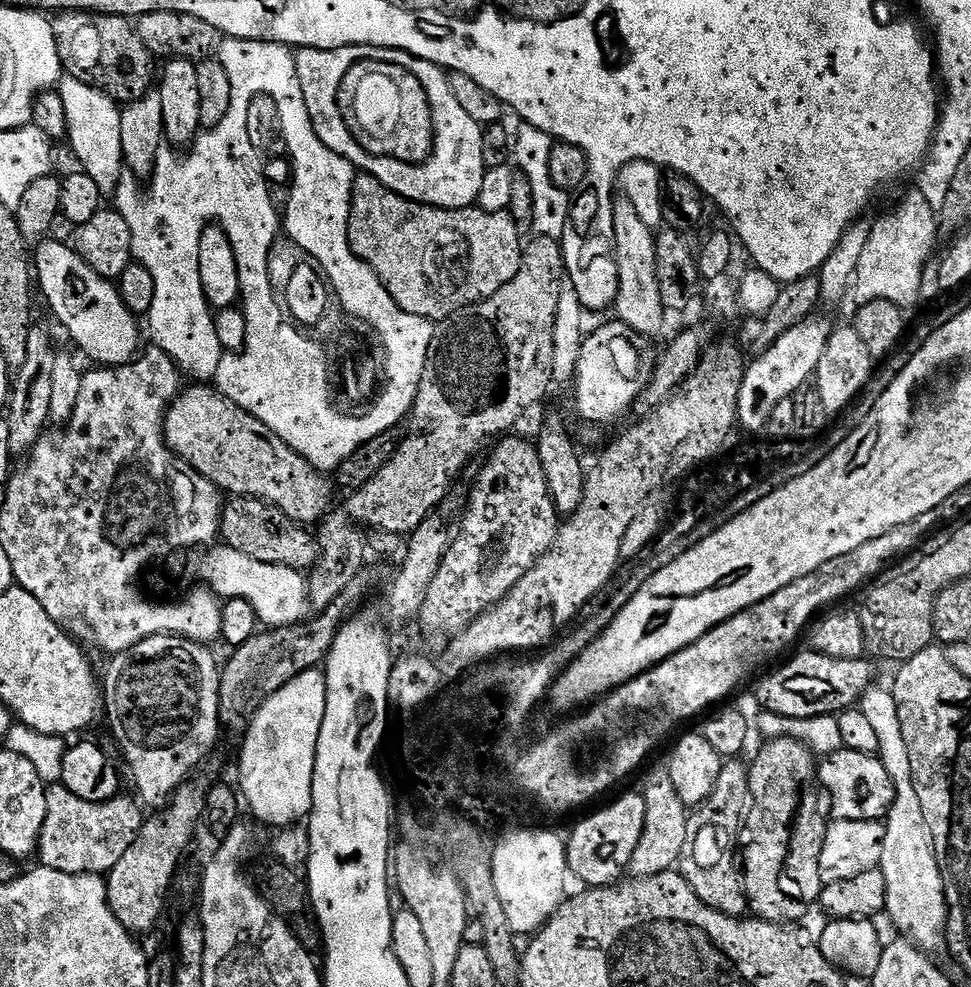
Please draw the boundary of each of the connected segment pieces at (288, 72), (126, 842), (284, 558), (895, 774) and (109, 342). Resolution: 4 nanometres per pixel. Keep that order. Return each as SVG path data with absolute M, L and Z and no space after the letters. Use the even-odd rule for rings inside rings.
M224 38L221 42L218 59L222 66L226 68L226 72L230 76L230 86L233 87L230 108L226 111L226 116L222 118L222 122L213 128L201 131L197 135L190 148L192 153L185 160L176 153L179 151L173 150L168 146L162 147L157 154L156 165L150 177L148 185L152 185L148 188L148 196L143 196L140 193L138 186L140 184L132 178L121 179L120 183L116 185L114 193L114 199L116 199L116 204L114 204L115 211L123 214L126 218L126 226L130 226L132 255L135 263L144 264L146 270L150 270L150 274L154 278L154 286L156 287L154 290L154 306L150 306L146 317L146 323L148 323L152 338L151 343L171 357L185 375L190 374L192 377L198 378L199 380L197 381L199 383L209 383L212 381L210 379L216 375L214 387L217 392L222 393L226 398L230 398L230 402L242 406L242 410L254 414L254 418L261 420L275 436L282 438L286 442L286 446L290 446L298 455L304 456L320 472L332 474L335 473L337 466L342 462L346 462L346 458L350 458L350 454L354 454L354 450L358 450L358 446L370 442L370 438L378 438L384 432L393 431L397 427L395 424L400 419L401 423L411 413L412 404L415 402L416 395L418 394L418 386L422 382L422 370L428 361L428 351L430 350L434 324L433 321L426 318L418 318L418 314L406 314L406 310L402 310L398 306L398 302L394 302L394 298L390 298L386 286L382 286L382 282L378 282L378 274L374 274L374 270L370 270L370 266L366 262L362 262L352 253L352 247L348 241L348 223L350 222L350 206L352 205L352 183L356 181L358 172L351 159L347 160L344 154L330 150L318 138L316 124L310 118L308 107L306 106L306 98L302 94L302 82L298 78L296 57L293 49L289 45L275 44L274 42ZM280 148L288 148L288 156L292 159L292 185L288 188L288 208L284 208L284 204L279 200L276 192L276 189L280 186ZM216 221L218 221L219 227L223 228L234 246L234 254L238 262L238 274L240 275L242 311L248 323L248 341L235 354L226 354L221 346L221 342L218 339L215 315L208 300L205 298L201 278L198 274L198 242L200 241L200 236L204 232L206 222ZM284 240L292 242L308 258L314 258L318 262L323 262L328 272L331 273L332 280L336 280L336 288L340 288L340 296L344 296L344 304L348 304L348 308L352 308L352 312L348 312L348 330L344 328L340 332L338 342L336 342L336 338L332 338L332 340L326 338L326 326L324 326L324 318L322 316L314 318L312 344L304 344L304 340L300 340L300 336L296 336L296 332L288 332L288 328L284 328L284 324L280 324L280 312L276 312L276 308L272 308L272 300L268 300L268 292L264 292L264 259L262 256L264 255L265 248L268 248L268 250L276 248ZM355 348L357 352L356 360L347 360L344 356L350 355Z
M59 782L49 785L46 787L46 820L42 822L39 851L58 852L52 866L59 872L76 875L109 873L121 861L122 854L134 846L146 822L141 805L131 795L124 795L118 794L106 802L86 802Z
M238 496L229 501L229 504L227 501L223 505L220 514L220 536L227 547L238 550L238 554L246 554L246 558L254 558L258 562L274 566L286 566L297 570L311 570L315 566L320 548L317 537L305 525L296 523L273 504L268 504L265 500L256 500L253 496Z
M869 687L858 701L860 711L866 714L878 737L878 755L882 766L886 766L886 774L890 774L890 782L894 782L894 802L890 806L884 825L884 841L882 842L882 858L880 872L886 878L886 916L892 919L903 939L912 941L921 952L933 954L945 947L948 930L948 903L944 893L944 879L938 866L938 858L934 854L934 838L930 835L930 826L926 826L926 814L922 814L922 805L918 799L918 790L914 790L914 774L910 770L910 750L906 750L906 738L902 738L902 722L898 722L898 706L894 702L891 691L887 687Z
M41 239L35 245L34 276L53 314L72 335L73 342L84 348L86 355L96 359L97 365L119 366L129 363L141 347L140 328L136 325L139 324L138 317L128 309L126 302L122 302L119 287L104 276L99 276L76 253L75 247L68 245L67 248L62 241L50 239Z

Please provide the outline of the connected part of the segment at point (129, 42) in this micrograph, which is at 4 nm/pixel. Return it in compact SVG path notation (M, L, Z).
M65 9L51 21L61 65L75 66L73 69L80 72L83 79L103 89L120 104L133 102L149 90L154 56L127 17Z

